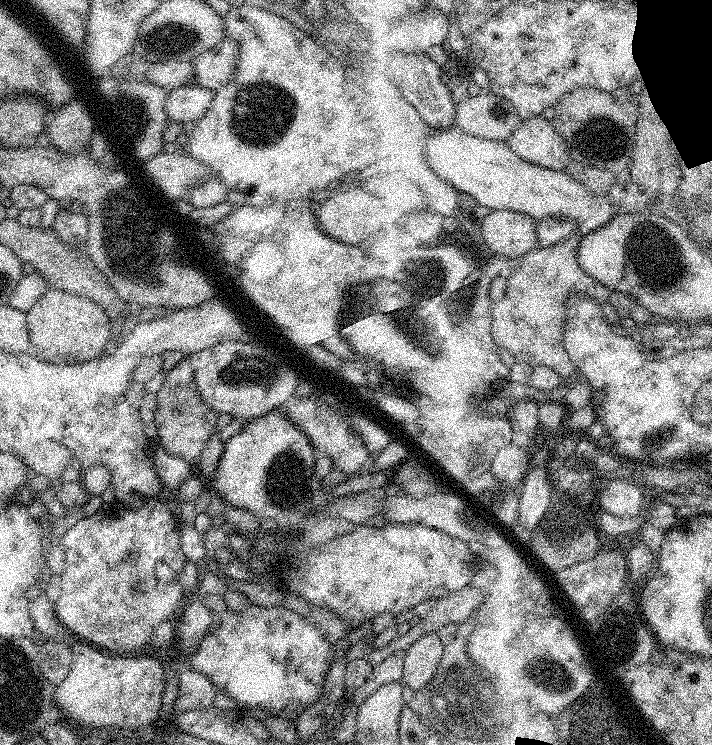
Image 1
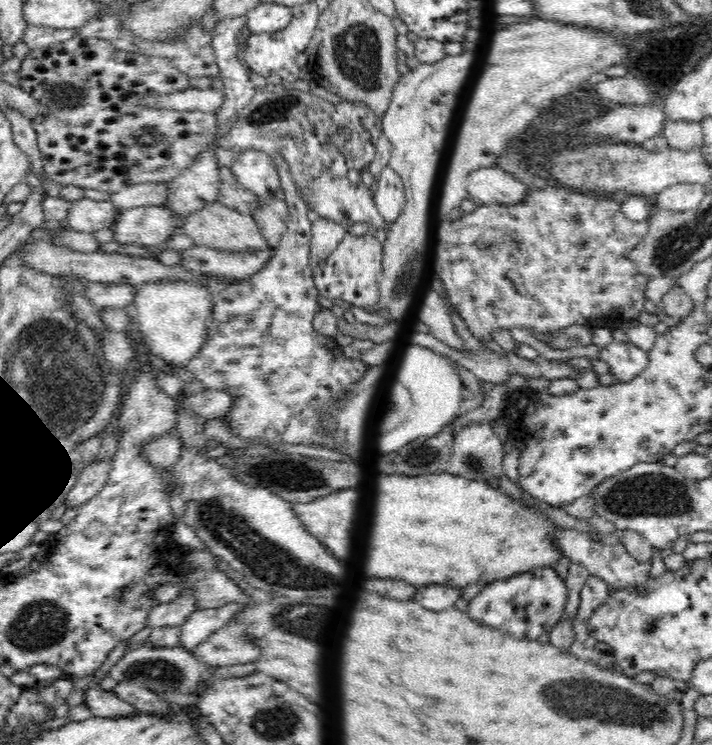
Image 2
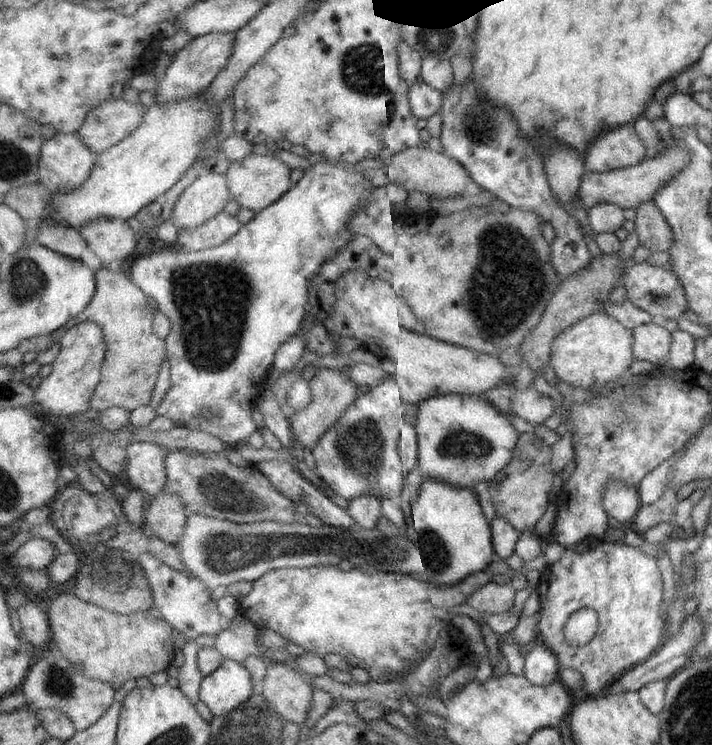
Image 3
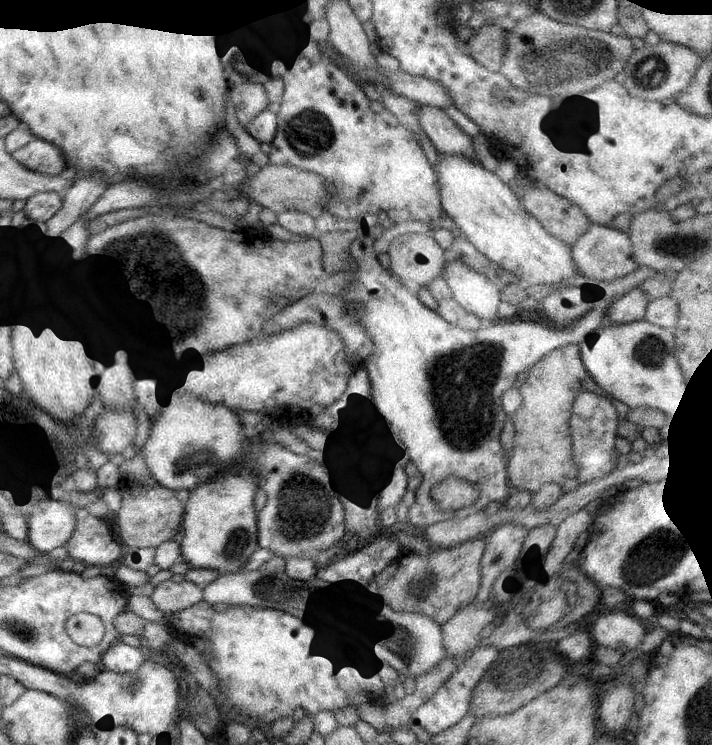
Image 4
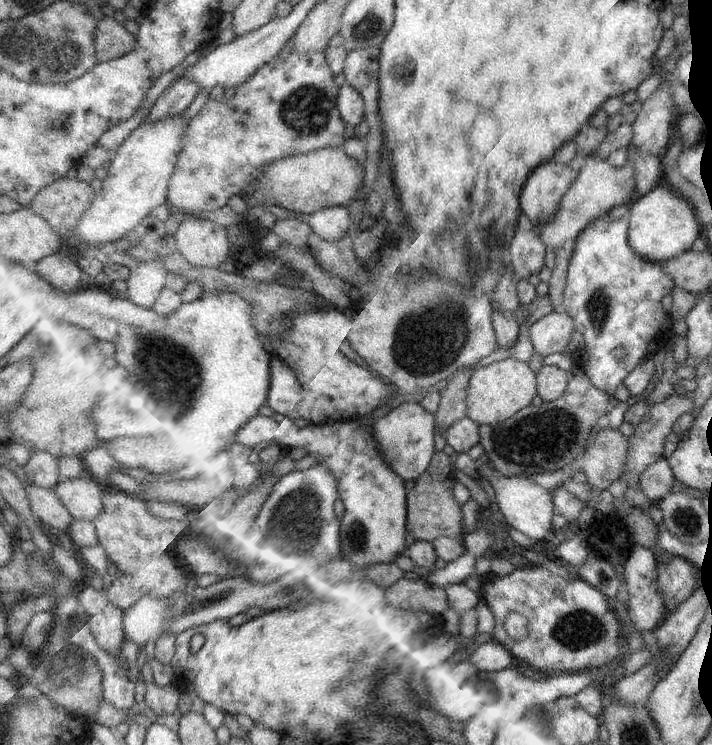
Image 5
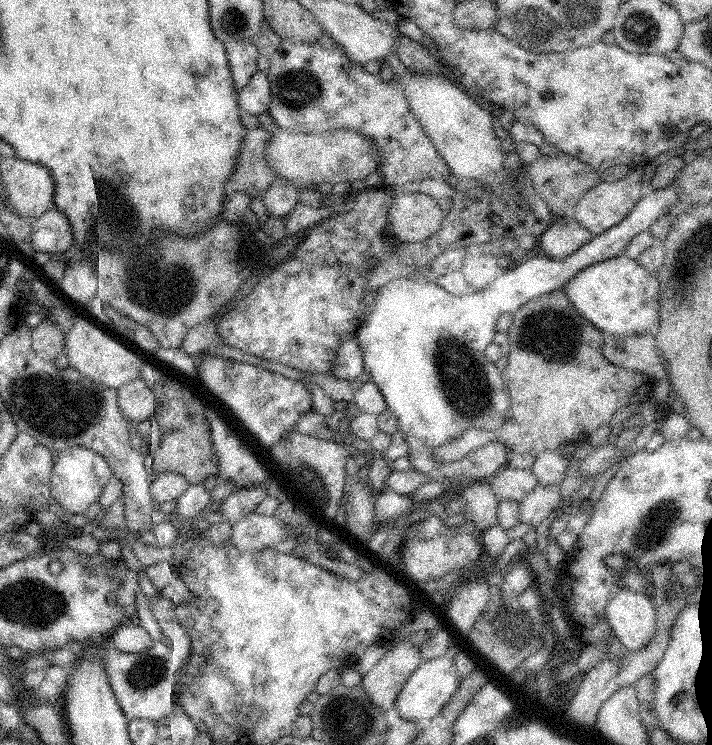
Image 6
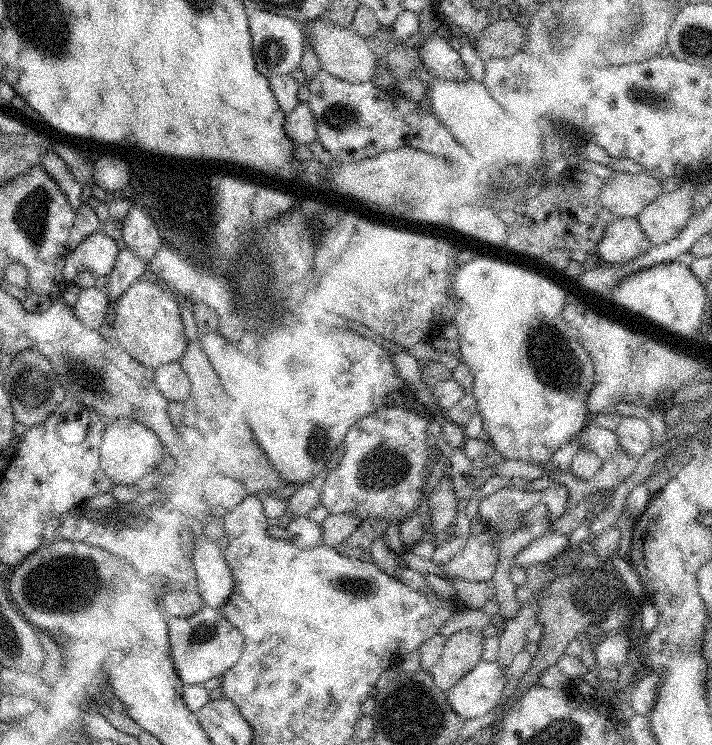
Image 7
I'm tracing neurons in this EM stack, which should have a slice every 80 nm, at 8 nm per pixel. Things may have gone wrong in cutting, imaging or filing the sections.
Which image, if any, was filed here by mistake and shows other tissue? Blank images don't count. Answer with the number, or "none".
2

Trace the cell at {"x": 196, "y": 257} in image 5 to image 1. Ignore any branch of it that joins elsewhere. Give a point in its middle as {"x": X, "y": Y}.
{"x": 348, "y": 214}

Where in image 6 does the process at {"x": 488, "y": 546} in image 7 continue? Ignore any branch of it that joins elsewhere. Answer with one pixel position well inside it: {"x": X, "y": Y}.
{"x": 262, "y": 631}

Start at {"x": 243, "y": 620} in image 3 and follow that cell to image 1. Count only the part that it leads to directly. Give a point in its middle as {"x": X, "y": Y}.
{"x": 458, "y": 606}

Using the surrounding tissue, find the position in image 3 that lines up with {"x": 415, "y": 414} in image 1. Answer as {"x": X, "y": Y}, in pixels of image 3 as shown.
{"x": 260, "y": 415}

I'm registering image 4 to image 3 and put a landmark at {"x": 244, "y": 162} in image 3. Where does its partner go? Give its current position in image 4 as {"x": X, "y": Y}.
{"x": 424, "y": 241}

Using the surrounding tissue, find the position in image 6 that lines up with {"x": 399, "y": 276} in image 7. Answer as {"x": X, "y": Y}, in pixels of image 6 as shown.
{"x": 321, "y": 314}

